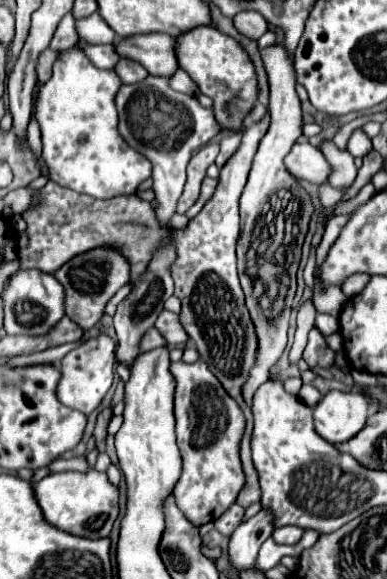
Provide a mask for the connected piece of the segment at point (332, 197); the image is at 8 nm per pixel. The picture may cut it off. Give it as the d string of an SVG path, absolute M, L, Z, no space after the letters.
M327 183L323 187L319 187L319 197L325 207L333 207L339 199L343 199L345 193L347 193L347 187L331 187Z

